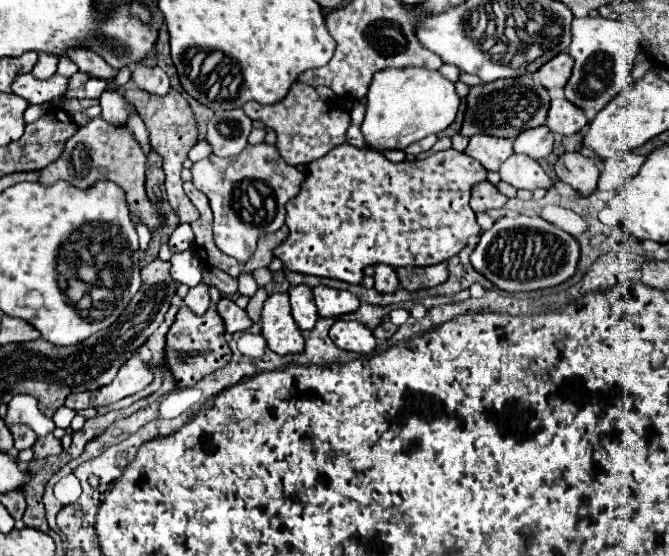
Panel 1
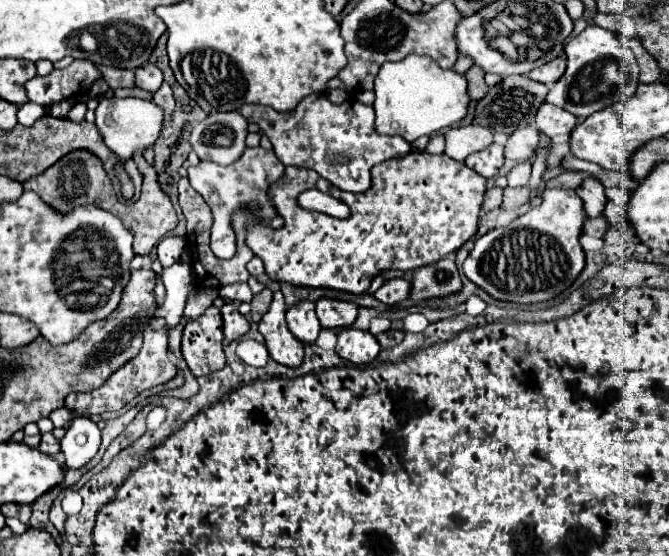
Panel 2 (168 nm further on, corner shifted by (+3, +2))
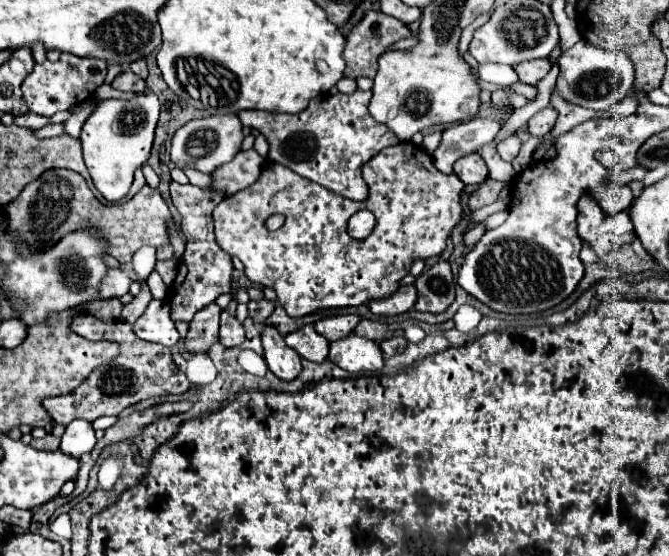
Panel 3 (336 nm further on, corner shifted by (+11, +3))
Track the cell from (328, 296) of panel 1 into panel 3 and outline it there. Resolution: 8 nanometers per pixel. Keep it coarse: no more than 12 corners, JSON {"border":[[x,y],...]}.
{"border":[[335,315],[315,323],[327,341],[349,337],[359,323],[357,315]]}

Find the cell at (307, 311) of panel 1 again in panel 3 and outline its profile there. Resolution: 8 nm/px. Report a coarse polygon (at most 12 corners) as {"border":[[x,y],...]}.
{"border":[[305,325],[285,335],[303,359],[323,363],[329,341]]}

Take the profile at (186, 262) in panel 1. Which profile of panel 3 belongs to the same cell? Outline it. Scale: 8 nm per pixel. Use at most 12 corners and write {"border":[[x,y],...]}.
{"border":[[151,301],[133,323],[143,341],[173,347],[180,339],[165,301]]}

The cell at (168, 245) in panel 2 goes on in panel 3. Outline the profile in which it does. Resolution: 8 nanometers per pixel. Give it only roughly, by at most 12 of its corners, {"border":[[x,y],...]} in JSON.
{"border":[[153,273],[149,283],[151,295],[155,299],[167,297],[167,285],[157,273]]}

